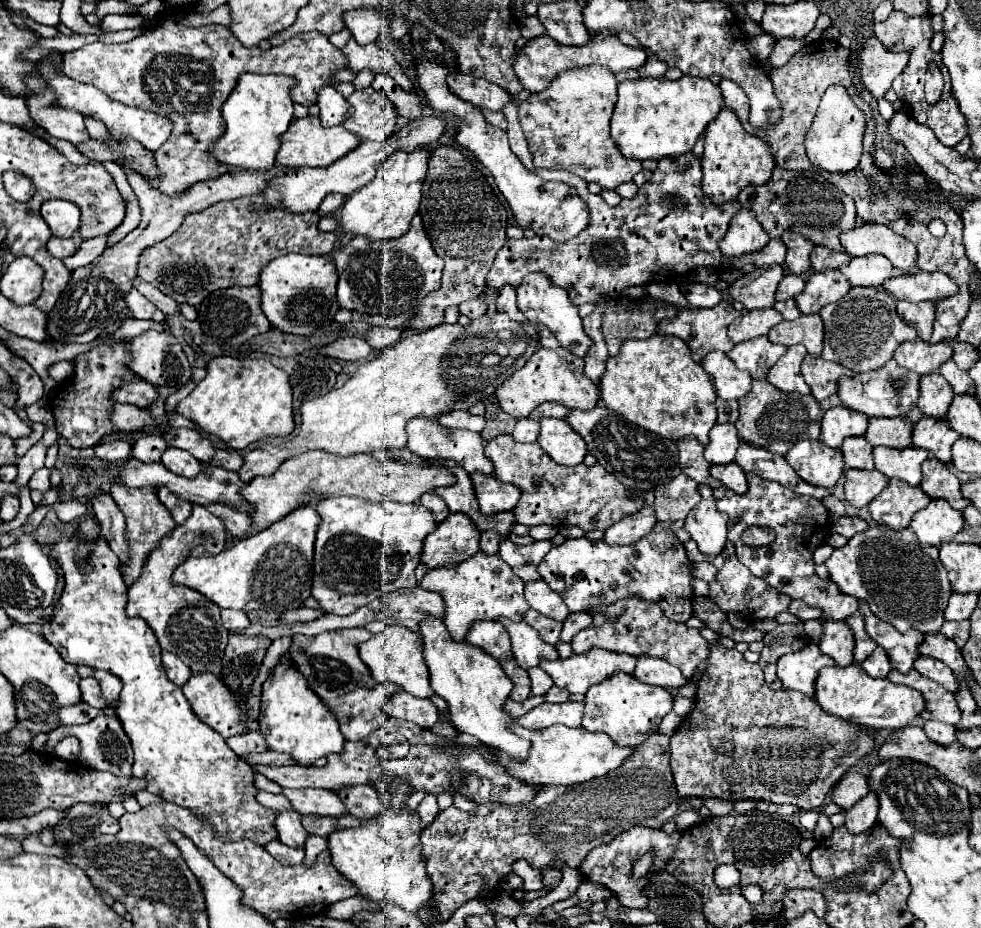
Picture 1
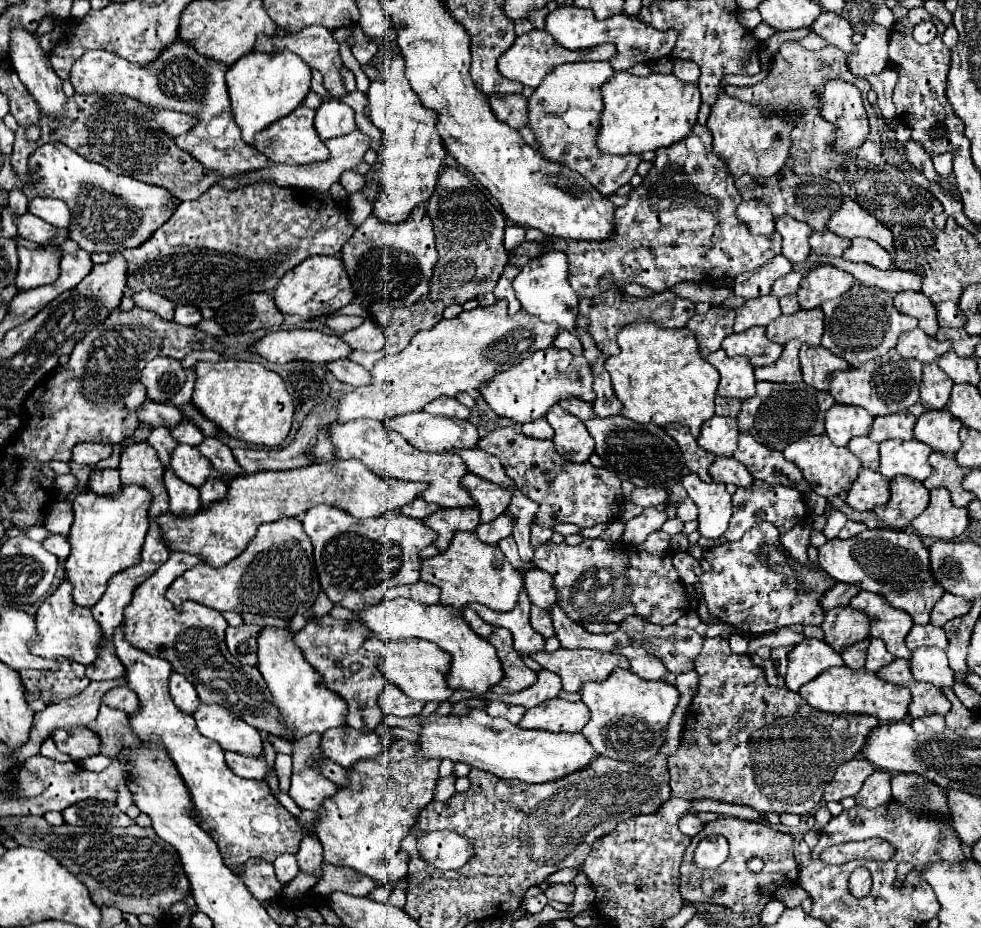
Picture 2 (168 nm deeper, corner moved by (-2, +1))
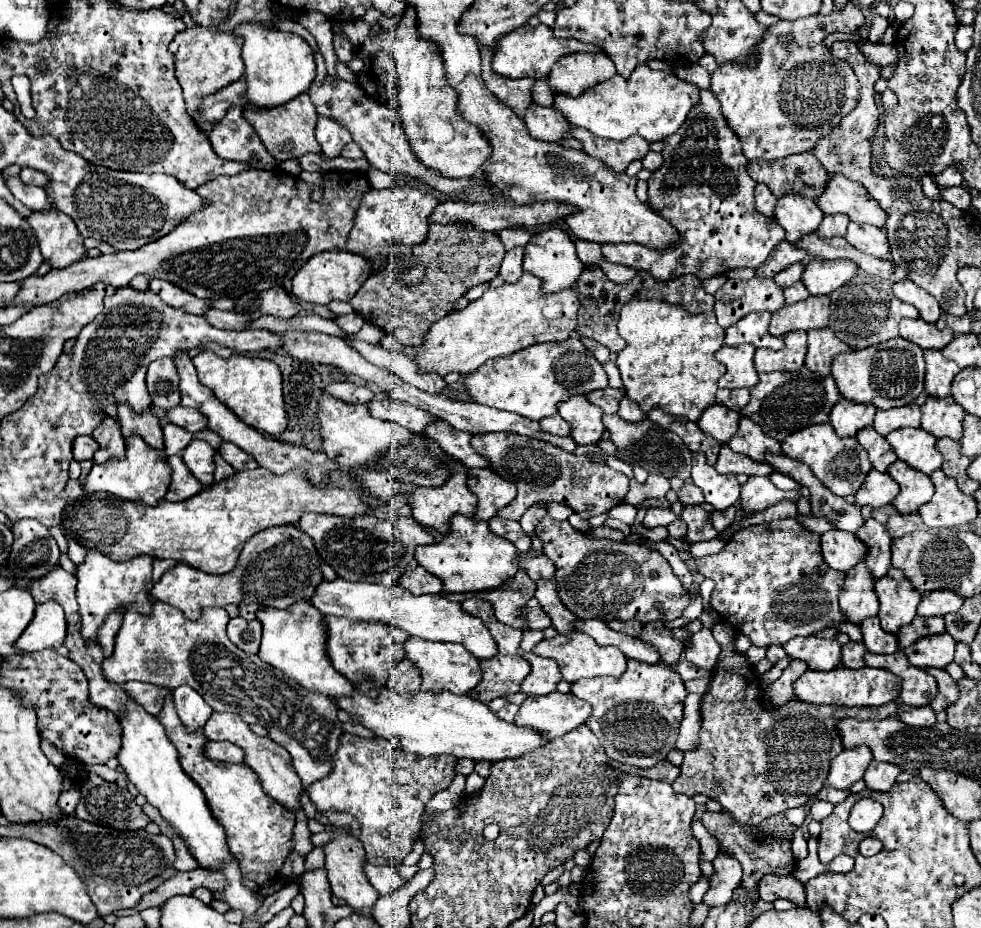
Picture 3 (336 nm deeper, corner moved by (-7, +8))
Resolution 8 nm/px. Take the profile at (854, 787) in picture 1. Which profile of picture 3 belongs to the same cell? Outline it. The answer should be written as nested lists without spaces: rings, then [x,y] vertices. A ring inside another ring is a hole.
[[[856,746],[852,750],[840,752],[836,760],[830,764],[830,772],[826,778],[826,784],[838,790],[850,788],[856,780],[860,780],[872,760],[872,752],[868,746]]]

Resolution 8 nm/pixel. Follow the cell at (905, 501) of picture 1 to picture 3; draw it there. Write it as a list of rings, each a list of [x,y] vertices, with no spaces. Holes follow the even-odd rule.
[[[896,460],[886,470],[900,486],[900,494],[894,500],[894,506],[902,514],[918,512],[918,508],[934,496],[934,484],[928,474],[914,470],[904,464],[904,460]]]

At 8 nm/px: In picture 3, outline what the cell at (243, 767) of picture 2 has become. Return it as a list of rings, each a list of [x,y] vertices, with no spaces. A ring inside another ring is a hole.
[[[208,742],[204,746],[204,754],[216,762],[244,762],[244,752],[230,742]]]

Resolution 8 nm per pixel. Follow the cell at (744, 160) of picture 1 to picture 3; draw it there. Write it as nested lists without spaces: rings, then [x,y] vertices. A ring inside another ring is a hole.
[[[852,2],[846,8],[834,8],[830,14],[816,14],[796,22],[776,22],[772,24],[764,40],[756,44],[756,52],[752,52],[752,60],[756,66],[742,64],[722,64],[712,74],[712,92],[722,104],[724,118],[728,126],[738,134],[744,156],[748,160],[766,158],[776,160],[790,154],[810,152],[820,138],[824,138],[824,114],[850,114],[860,98],[860,84],[850,64],[842,60],[834,60],[830,56],[828,46],[824,44],[826,36],[834,32],[856,32],[864,26],[864,14]]]

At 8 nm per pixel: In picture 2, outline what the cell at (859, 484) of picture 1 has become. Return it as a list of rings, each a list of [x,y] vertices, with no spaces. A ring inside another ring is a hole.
[[[861,469],[847,493],[847,505],[857,511],[867,511],[889,501],[889,479],[871,469]]]

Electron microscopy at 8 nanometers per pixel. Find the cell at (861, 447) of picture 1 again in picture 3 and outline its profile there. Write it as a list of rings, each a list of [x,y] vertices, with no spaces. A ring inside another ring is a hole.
[[[872,426],[868,428],[862,428],[858,434],[856,434],[858,442],[868,450],[870,454],[870,460],[874,464],[876,470],[880,472],[886,472],[886,468],[896,460],[896,454],[892,452],[892,446],[886,442],[886,438],[882,438]]]

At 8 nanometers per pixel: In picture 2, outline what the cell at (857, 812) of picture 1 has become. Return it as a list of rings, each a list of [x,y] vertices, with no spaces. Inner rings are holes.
[[[873,773],[867,783],[863,783],[859,795],[855,795],[857,805],[861,807],[881,807],[891,799],[891,787],[889,787],[889,773]]]

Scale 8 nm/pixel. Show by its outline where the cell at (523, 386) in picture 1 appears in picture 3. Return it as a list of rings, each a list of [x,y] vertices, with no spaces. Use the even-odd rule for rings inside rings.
[[[570,336],[564,342],[536,344],[506,358],[492,358],[484,362],[476,372],[462,376],[462,382],[476,404],[516,412],[530,420],[554,416],[558,412],[558,402],[608,386],[602,364],[580,342],[578,336]]]

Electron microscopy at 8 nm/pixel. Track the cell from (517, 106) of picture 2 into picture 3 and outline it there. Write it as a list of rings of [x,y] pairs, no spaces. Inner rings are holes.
[[[532,104],[524,116],[524,124],[528,126],[530,134],[538,140],[560,144],[562,140],[570,138],[572,126],[564,120],[564,116],[554,108],[542,108]]]

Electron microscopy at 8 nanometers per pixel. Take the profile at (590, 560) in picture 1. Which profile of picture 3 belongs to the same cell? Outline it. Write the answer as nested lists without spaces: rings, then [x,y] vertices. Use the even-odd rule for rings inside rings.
[[[544,516],[536,524],[536,536],[544,544],[544,554],[556,564],[554,580],[558,584],[558,596],[562,604],[574,612],[578,618],[600,618],[600,620],[640,620],[642,624],[654,620],[676,620],[682,616],[684,608],[690,604],[688,594],[682,588],[682,582],[672,572],[666,558],[652,548],[632,544],[632,542],[614,542],[606,538],[592,538],[570,526],[568,520],[558,522],[550,516]]]

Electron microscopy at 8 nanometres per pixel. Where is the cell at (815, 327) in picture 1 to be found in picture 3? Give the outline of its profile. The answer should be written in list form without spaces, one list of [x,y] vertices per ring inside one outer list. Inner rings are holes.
[[[808,296],[796,304],[784,304],[780,312],[772,314],[770,334],[784,336],[790,330],[812,330],[828,326],[830,316],[830,298],[828,296]]]

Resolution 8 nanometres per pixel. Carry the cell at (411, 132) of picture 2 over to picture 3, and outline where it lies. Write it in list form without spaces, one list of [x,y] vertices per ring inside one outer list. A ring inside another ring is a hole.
[[[408,8],[394,30],[392,56],[400,80],[398,112],[418,160],[448,178],[470,178],[478,174],[492,154],[488,138],[480,132],[480,128],[456,112],[456,92],[444,84],[444,64],[440,60],[440,52],[436,52],[436,44],[428,44],[428,40],[420,40],[420,36],[416,36],[416,16],[412,16]]]

